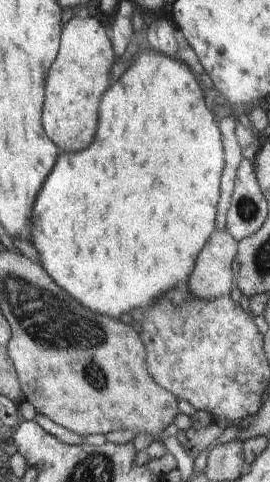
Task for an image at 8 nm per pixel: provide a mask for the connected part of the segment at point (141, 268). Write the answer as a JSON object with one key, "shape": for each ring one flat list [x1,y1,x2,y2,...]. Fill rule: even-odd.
{"shape":[[146,46,141,47,135,63,123,73,123,77,115,85,110,85,110,88,104,93,101,105,99,105,99,117,101,117,101,121,99,121,95,141,91,143,91,147,87,151,79,151,79,153,61,151,57,156,53,171,49,172,49,179,38,191,38,196,34,201,34,207,30,213,29,240,39,254,40,261,38,262,41,267,59,287,69,293,75,301,79,301,83,307,87,307,95,313,119,319,123,313,129,313,131,309,150,308,156,303,159,295,175,288,178,284,185,284,189,281,199,252,216,230,220,177,225,163,224,147,217,118,213,119,211,111,207,109,201,87,199,87,197,79,193,77,193,73,187,69,187,65,183,65,165,54,151,52]]}

